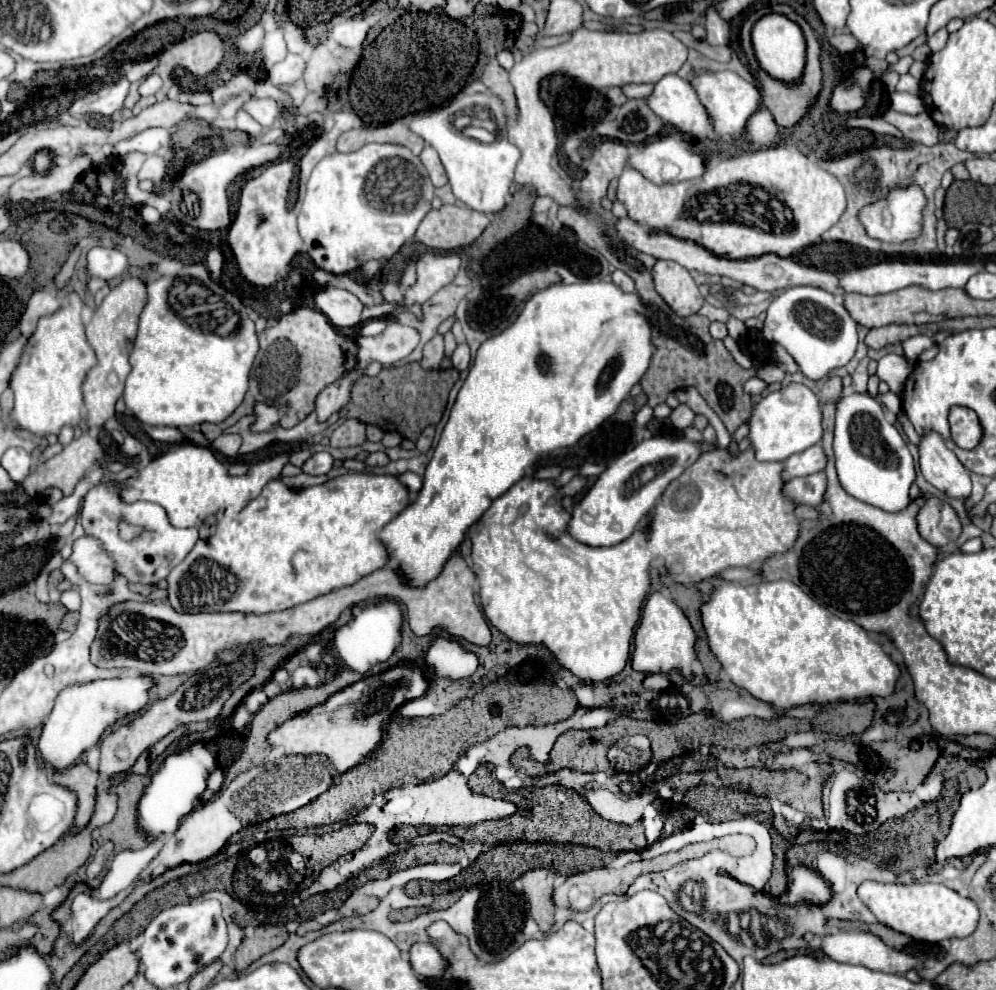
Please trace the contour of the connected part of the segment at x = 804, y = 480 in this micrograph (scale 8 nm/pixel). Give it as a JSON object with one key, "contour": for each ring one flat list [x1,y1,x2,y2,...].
{"contour":[[820,471,808,477,796,477,786,481,782,487,782,495,792,503,816,507,822,501,824,489,826,489,826,475]]}

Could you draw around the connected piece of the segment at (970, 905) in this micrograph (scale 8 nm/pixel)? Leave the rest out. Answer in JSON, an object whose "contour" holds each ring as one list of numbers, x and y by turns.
{"contour":[[946,864,943,870,928,875,921,883,914,882,908,885,886,885,876,881,864,881,858,887,858,895,880,923,916,941,938,943,954,937,958,939,968,937,970,933,974,933,978,923,978,907,972,899,966,899,954,889,948,889,948,883,953,887,956,883,956,869,958,868]]}

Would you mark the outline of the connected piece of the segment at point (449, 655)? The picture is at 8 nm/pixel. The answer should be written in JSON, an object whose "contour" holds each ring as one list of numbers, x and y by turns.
{"contour":[[450,635,434,637,424,653,424,661,436,677,444,679,468,679,478,667,478,655,464,649]]}

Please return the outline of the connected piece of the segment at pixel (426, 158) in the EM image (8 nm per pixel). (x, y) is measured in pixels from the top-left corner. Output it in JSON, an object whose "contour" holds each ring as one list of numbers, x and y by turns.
{"contour":[[424,145,422,153,420,153,420,161,424,163,424,167,426,167,426,171,428,171,428,175,430,175,432,183,434,183,434,187,446,185,446,181,448,181,446,171,444,171,440,159,438,159,438,153,436,153,430,145]]}

